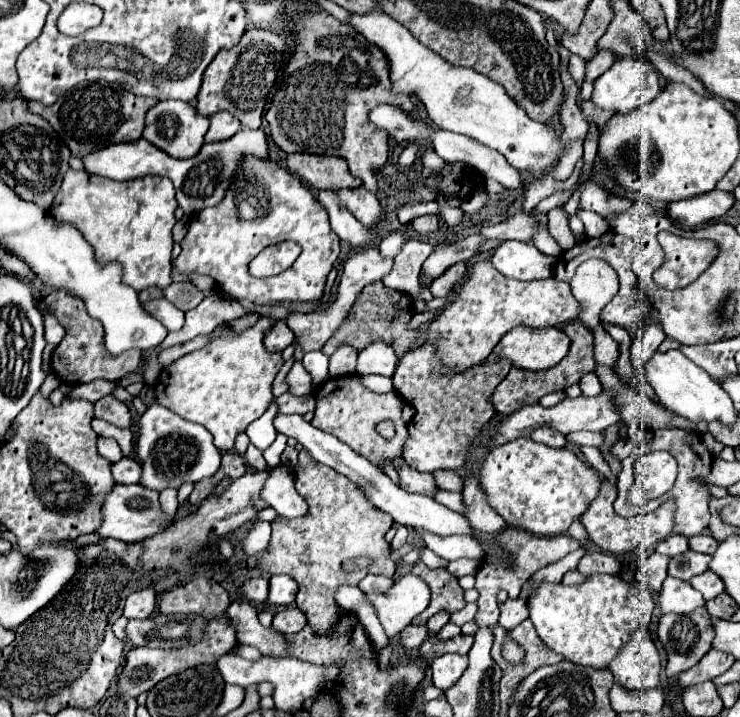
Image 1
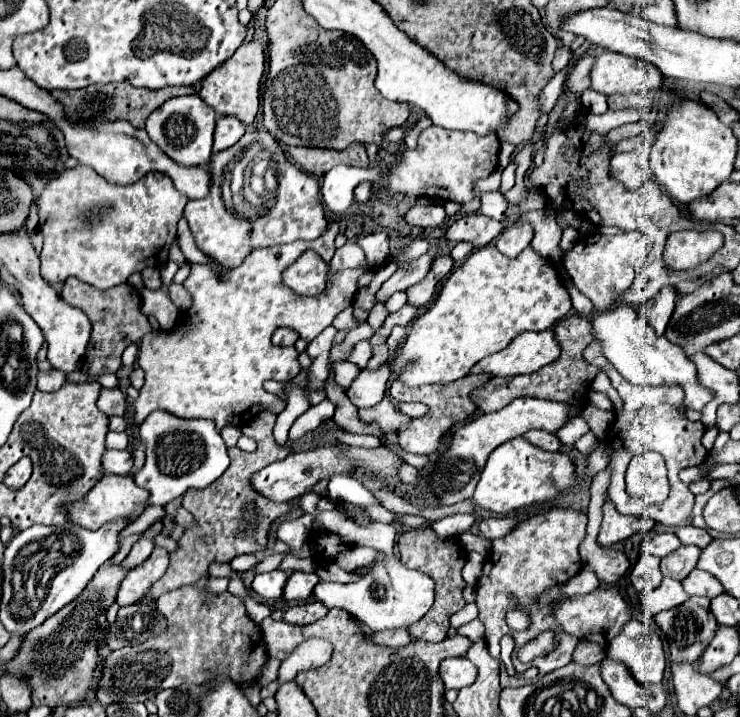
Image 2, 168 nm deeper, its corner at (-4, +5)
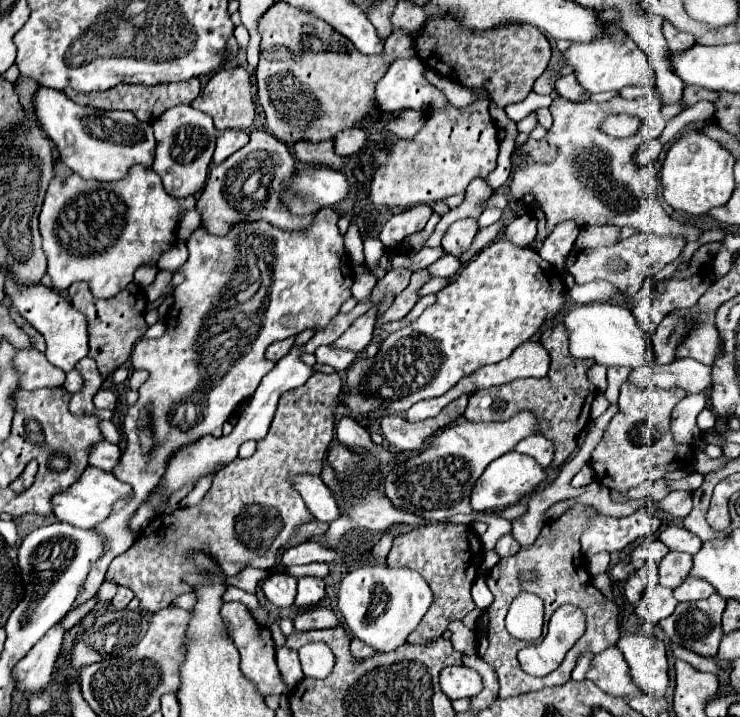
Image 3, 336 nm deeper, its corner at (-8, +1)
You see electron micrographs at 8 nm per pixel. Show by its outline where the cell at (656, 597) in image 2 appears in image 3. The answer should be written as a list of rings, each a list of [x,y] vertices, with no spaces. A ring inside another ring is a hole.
[[[652,586],[644,592],[640,604],[636,606],[636,614],[644,620],[644,622],[650,622],[650,624],[658,624],[660,620],[668,618],[674,608],[678,606],[672,588],[666,588],[666,586]]]

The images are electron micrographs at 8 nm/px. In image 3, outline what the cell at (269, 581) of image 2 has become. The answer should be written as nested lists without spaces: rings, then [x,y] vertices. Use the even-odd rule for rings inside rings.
[[[280,572],[270,574],[264,580],[262,590],[274,606],[292,606],[296,598],[296,578]]]

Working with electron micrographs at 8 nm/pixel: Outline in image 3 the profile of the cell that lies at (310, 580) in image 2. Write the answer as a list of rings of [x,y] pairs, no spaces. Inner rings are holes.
[[[300,578],[296,606],[312,606],[324,598],[324,580],[322,578]]]

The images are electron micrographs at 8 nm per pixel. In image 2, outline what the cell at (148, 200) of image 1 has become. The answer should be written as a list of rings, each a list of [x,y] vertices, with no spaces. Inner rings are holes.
[[[88,166],[64,170],[58,178],[52,178],[44,186],[40,200],[36,202],[40,216],[38,228],[44,236],[44,248],[40,256],[42,278],[50,284],[56,284],[76,276],[98,290],[108,290],[112,286],[124,284],[130,274],[142,272],[146,266],[166,264],[168,250],[176,238],[176,224],[182,218],[186,202],[188,198],[174,188],[172,178],[162,172],[148,172],[134,184],[116,186],[100,178],[100,174]]]

